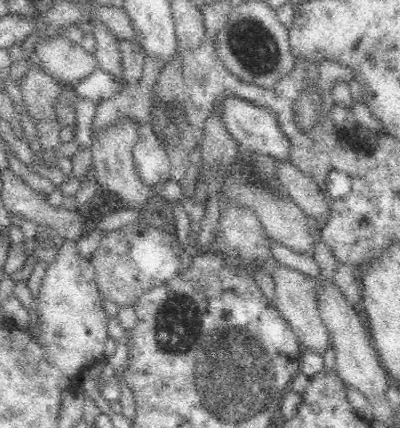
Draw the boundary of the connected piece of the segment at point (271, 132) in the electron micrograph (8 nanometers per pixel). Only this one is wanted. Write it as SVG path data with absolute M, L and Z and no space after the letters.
M239 97L223 99L221 104L223 104L223 120L240 147L248 149L253 154L265 155L277 160L291 159L291 141L283 132L277 112Z

